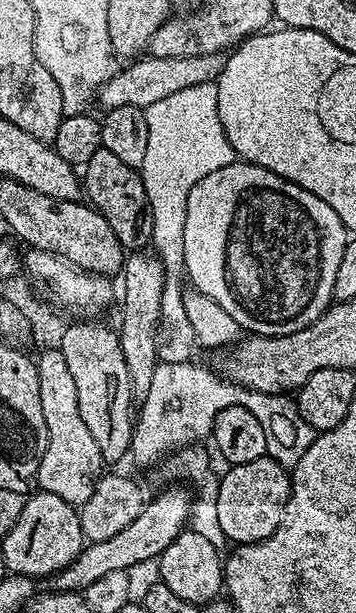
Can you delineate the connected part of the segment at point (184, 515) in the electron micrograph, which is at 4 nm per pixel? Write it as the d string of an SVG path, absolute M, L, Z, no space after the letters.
M172 483L156 498L149 500L143 511L126 527L126 531L118 531L118 535L102 541L85 544L80 554L60 573L53 573L50 578L51 588L56 591L80 593L90 583L110 575L110 571L132 571L135 565L144 565L147 561L155 562L174 543L177 534L185 532L192 515L193 494L183 484Z

